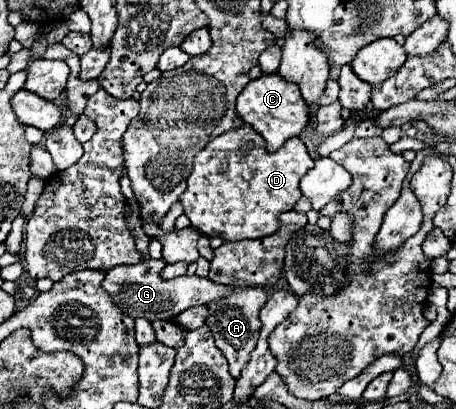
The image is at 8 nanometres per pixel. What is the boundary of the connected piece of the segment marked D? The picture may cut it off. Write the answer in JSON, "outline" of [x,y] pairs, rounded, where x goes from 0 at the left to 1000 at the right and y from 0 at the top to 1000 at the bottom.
{"outline":[[[548,311],[496,320],[465,340],[430,384],[425,413],[412,433],[412,462],[395,496],[421,555],[452,579],[487,579],[491,589],[570,584],[610,565],[610,526],[640,516],[658,472],[658,438],[689,408],[671,355],[640,335],[605,374],[588,374],[579,340]]]}

